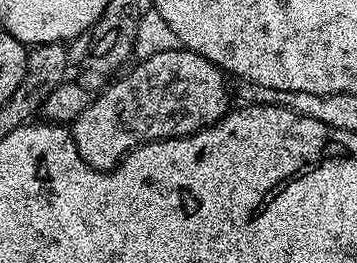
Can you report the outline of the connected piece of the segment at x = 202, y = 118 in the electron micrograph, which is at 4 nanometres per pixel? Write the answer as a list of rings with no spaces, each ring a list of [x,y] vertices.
[[[192,50],[160,52],[135,64],[129,74],[121,73],[113,86],[97,98],[95,95],[70,124],[74,148],[90,168],[113,170],[141,142],[181,138],[204,130],[230,109],[229,79],[224,71]]]

